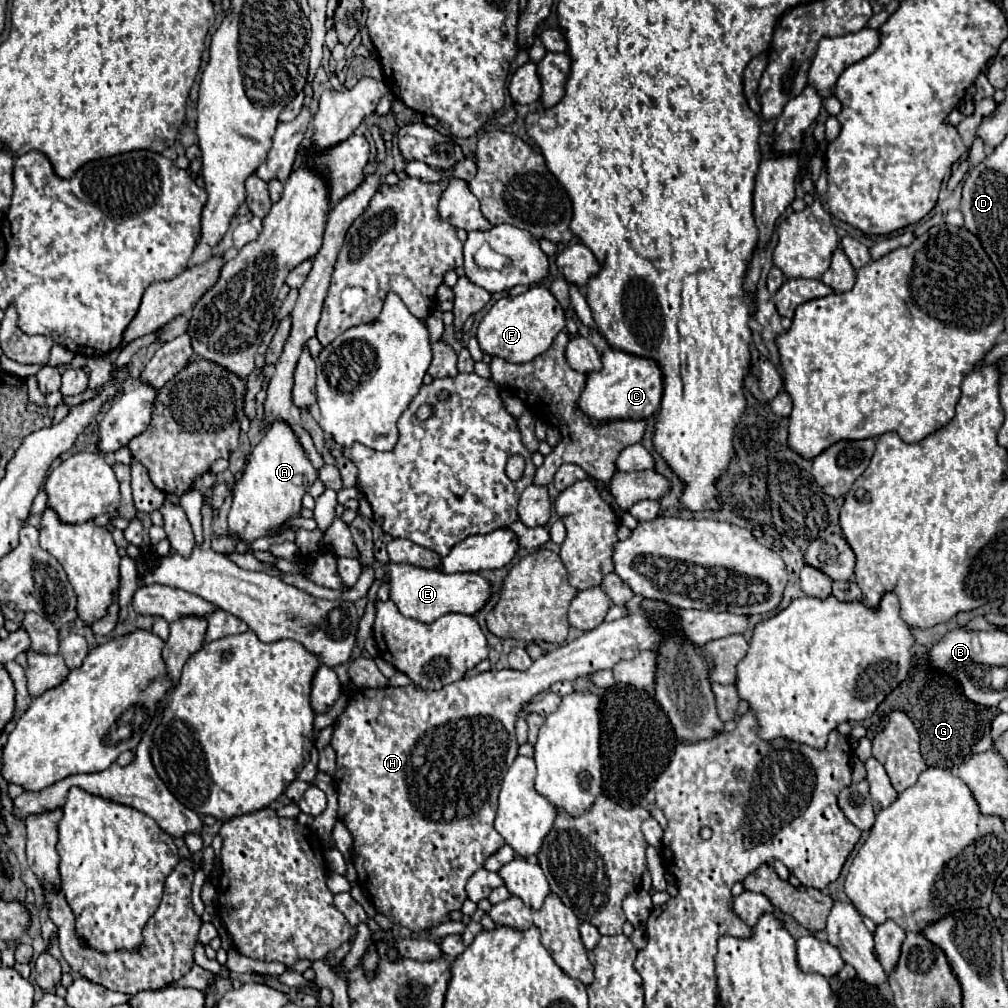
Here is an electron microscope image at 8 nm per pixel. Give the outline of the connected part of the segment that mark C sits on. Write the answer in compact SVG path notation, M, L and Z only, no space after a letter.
M610 349L602 353L602 369L586 375L586 385L580 393L576 407L584 417L590 419L592 427L600 427L604 423L616 419L648 419L658 409L662 397L662 371L650 359L642 359L618 349Z

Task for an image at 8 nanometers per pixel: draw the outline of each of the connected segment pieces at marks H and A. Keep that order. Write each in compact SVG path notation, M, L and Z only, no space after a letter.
M646 613L640 615L626 615L610 623L600 623L596 629L586 631L582 637L574 639L572 643L566 643L562 647L556 647L548 653L544 653L540 659L532 663L530 669L526 671L516 671L516 669L490 669L486 673L478 675L466 675L460 681L454 681L440 691L424 691L418 685L406 685L406 687L382 687L382 689L360 689L350 701L344 713L338 719L338 727L334 729L332 735L332 749L336 751L336 773L334 773L334 783L338 787L338 819L348 827L352 839L354 839L354 867L358 873L358 885L370 895L372 905L376 907L378 913L388 917L392 923L402 925L410 929L412 933L428 933L432 927L448 921L450 911L456 911L462 907L466 901L466 881L474 875L474 871L484 867L484 861L496 853L502 845L504 839L498 835L494 829L494 815L496 815L496 805L498 805L498 791L502 785L502 777L508 771L508 767L514 763L518 755L518 743L514 735L514 723L520 711L520 705L524 701L530 701L536 693L550 689L552 683L556 681L574 681L576 677L590 675L598 669L612 669L618 659L630 659L630 655L638 655L638 651L654 651L658 643L662 641L662 631L654 631L646 623Z
M272 421L262 441L252 449L250 459L244 465L242 479L234 483L234 503L228 515L228 531L238 533L246 541L268 537L268 533L286 519L300 515L302 495L316 479L318 471L304 453L294 429L286 421Z

